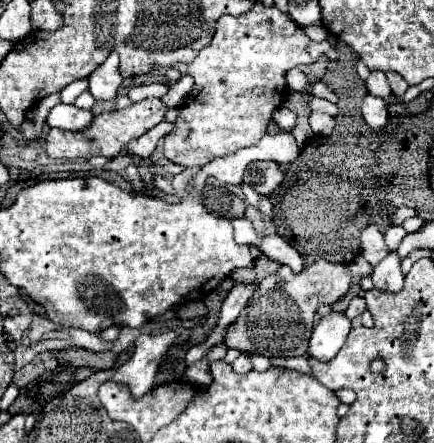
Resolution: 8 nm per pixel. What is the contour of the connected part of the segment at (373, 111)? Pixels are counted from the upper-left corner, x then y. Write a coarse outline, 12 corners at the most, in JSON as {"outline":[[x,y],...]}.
{"outline":[[365,97],[363,119],[381,131],[389,119],[385,101]]}

